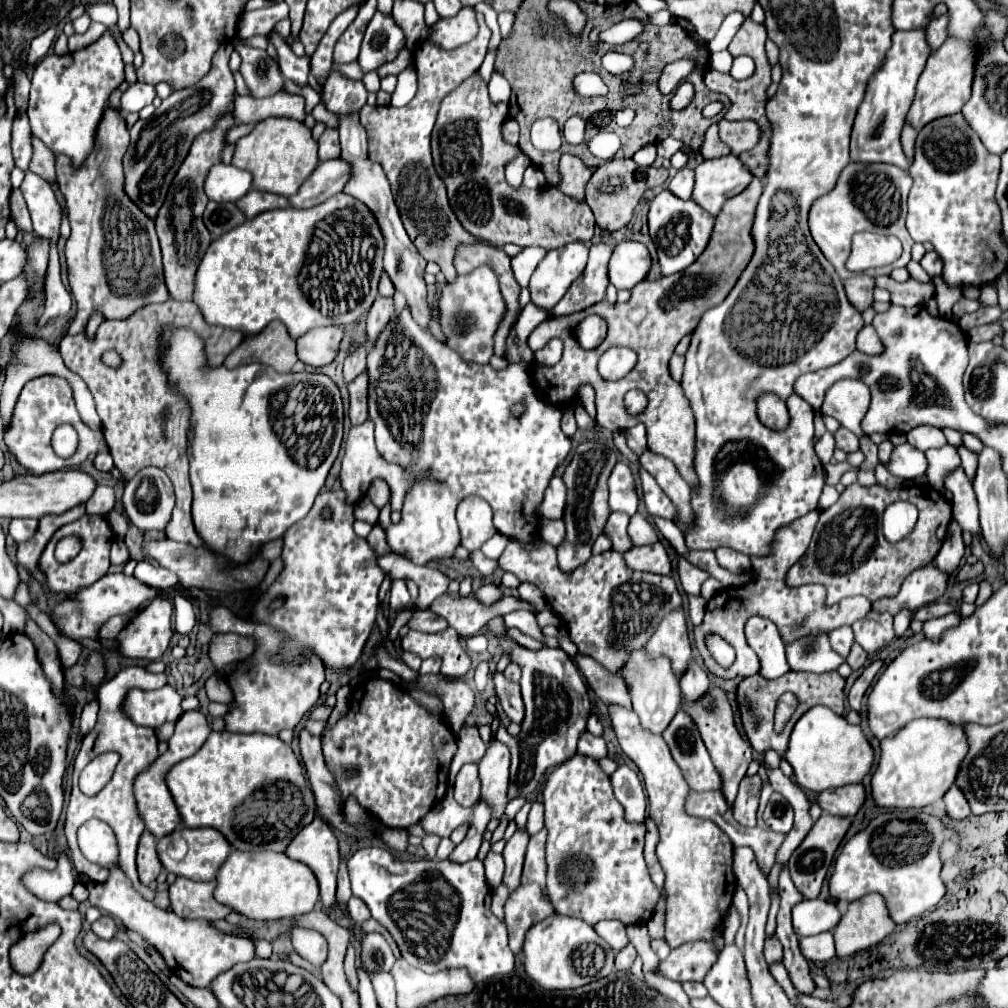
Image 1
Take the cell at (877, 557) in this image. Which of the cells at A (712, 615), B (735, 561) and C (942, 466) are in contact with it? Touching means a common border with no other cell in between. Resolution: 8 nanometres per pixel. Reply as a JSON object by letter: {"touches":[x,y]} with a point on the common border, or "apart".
{"A":{"touches":[799,559]},"B":"apart","C":{"touches":[934,488]}}

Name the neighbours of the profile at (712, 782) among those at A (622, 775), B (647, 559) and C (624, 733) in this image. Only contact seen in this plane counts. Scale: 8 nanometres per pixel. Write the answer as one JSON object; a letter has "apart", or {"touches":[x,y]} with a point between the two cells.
{"A":"apart","B":"apart","C":{"touches":[675,762]}}

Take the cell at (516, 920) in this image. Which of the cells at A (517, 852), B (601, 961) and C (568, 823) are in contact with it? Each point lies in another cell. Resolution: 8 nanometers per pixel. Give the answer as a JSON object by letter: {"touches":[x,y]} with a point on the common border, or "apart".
{"A":{"touches":[523,866]},"B":{"touches":[529,929]},"C":{"touches":[546,871]}}

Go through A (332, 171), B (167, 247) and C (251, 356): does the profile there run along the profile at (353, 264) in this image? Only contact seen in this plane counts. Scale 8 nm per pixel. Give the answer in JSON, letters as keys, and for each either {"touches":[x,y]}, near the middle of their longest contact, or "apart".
{"A":{"touches":[318,203]},"B":{"touches":[197,269]},"C":{"touches":[272,321]}}

